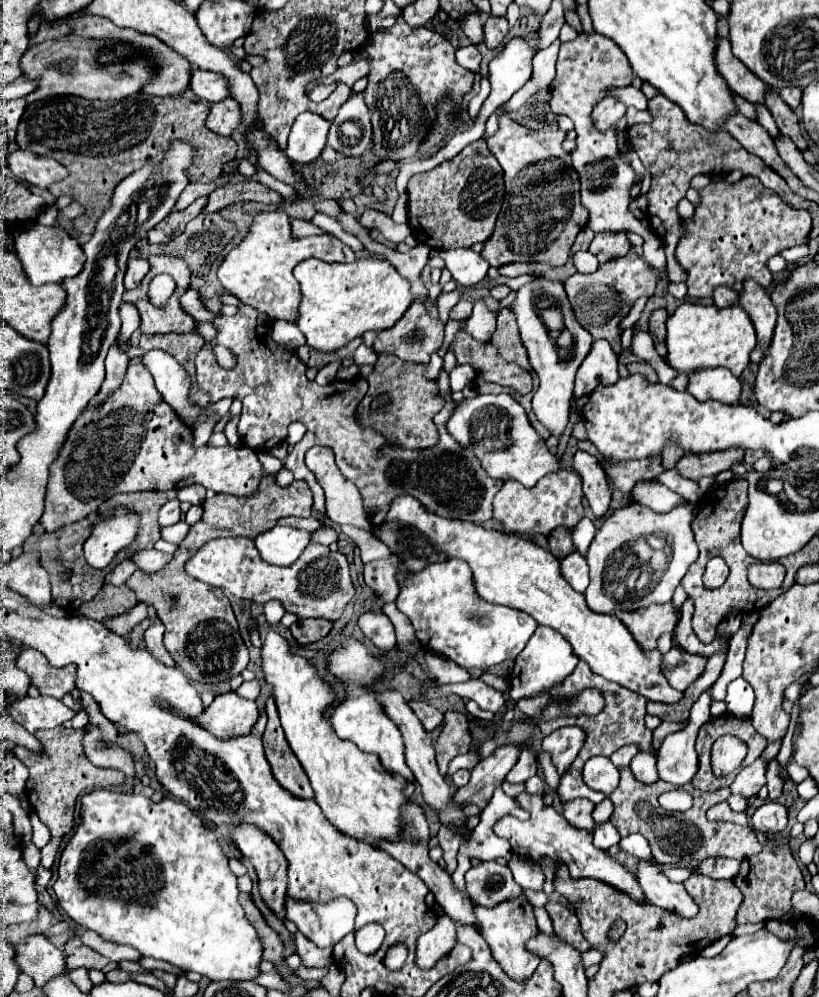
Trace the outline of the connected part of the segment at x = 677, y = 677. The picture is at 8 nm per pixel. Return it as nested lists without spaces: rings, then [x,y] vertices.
[[[672,647],[662,659],[662,673],[674,689],[684,691],[692,681],[698,679],[704,665],[706,657],[690,655],[686,651],[678,651]]]

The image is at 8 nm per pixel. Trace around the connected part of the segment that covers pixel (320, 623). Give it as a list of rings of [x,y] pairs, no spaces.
[[[298,619],[290,631],[300,645],[308,645],[324,639],[332,629],[332,621],[326,619]]]

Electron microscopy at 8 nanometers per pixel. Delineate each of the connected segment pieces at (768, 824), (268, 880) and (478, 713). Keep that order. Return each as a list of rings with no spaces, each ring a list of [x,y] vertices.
[[[768,801],[754,811],[754,815],[750,817],[750,823],[754,831],[760,831],[764,835],[780,833],[786,829],[788,809],[776,801]]]
[[[250,823],[232,825],[230,827],[230,839],[236,843],[236,847],[240,849],[240,853],[244,857],[252,859],[252,865],[258,873],[258,889],[260,889],[260,895],[266,901],[266,905],[284,919],[282,897],[286,897],[286,867],[288,867],[288,861],[282,855],[282,851],[278,849],[278,845],[274,843],[274,839],[270,835],[266,835],[262,829],[258,829],[256,825],[250,825]]]
[[[472,700],[466,704],[466,710],[468,711],[469,715],[475,719],[492,721],[495,716],[495,714],[491,711],[480,709],[478,704]]]

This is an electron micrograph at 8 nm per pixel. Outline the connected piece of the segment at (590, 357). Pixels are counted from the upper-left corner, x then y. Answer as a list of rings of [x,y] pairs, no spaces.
[[[594,339],[592,349],[588,351],[586,359],[582,361],[578,373],[576,373],[576,387],[574,387],[574,397],[572,397],[572,413],[570,413],[570,425],[566,429],[566,437],[559,441],[556,455],[561,457],[564,453],[572,425],[580,419],[580,413],[574,409],[574,401],[578,397],[588,395],[596,385],[610,385],[618,381],[618,355],[612,351],[610,343],[606,339]]]

